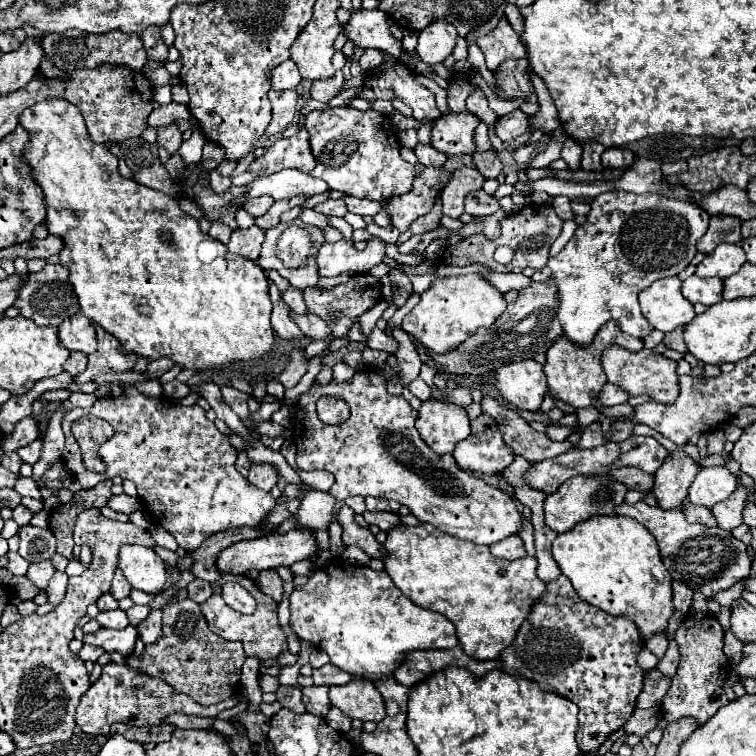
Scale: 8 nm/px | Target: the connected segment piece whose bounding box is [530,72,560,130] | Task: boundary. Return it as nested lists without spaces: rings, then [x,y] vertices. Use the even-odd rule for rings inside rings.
[[[530,72],[530,78],[536,88],[538,106],[540,106],[540,110],[534,116],[530,116],[530,130],[556,130],[560,126],[560,120],[558,120],[558,112],[554,108],[554,102],[550,98],[550,94],[546,92],[546,86],[542,84],[542,80],[532,72]]]

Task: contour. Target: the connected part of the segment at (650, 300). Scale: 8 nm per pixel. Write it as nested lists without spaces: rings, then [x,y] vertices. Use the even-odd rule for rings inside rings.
[[[662,278],[640,292],[640,308],[652,328],[672,332],[696,316],[694,306],[682,296],[680,286],[680,278]]]

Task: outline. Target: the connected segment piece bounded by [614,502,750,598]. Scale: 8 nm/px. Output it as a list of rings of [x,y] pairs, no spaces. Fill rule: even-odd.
[[[624,502],[618,508],[614,508],[614,512],[620,516],[630,516],[644,524],[658,540],[660,556],[670,576],[692,590],[700,590],[706,598],[712,598],[720,590],[728,590],[738,580],[750,576],[750,558],[746,554],[746,544],[736,540],[732,532],[726,532],[718,526],[708,528],[702,524],[686,522],[682,508],[664,510],[660,506],[648,506],[646,502]]]

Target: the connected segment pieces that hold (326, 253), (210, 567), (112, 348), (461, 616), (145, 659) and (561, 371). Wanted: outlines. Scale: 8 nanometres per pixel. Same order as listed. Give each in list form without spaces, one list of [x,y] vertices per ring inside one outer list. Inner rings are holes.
[[[370,236],[366,250],[358,252],[354,242],[340,240],[336,244],[324,244],[318,250],[318,272],[320,276],[338,276],[342,272],[368,272],[384,258],[384,242]]]
[[[232,528],[232,530],[226,530],[226,532],[218,532],[210,538],[206,538],[194,552],[192,552],[192,566],[190,566],[190,572],[196,576],[196,578],[202,578],[206,582],[216,582],[220,578],[220,572],[216,570],[214,562],[216,562],[216,556],[220,550],[240,542],[240,540],[250,540],[250,538],[258,538],[258,536],[264,536],[262,528]]]
[[[94,324],[94,330],[96,330],[96,342],[98,342],[98,350],[94,354],[88,356],[88,366],[82,374],[78,374],[76,382],[78,384],[86,384],[90,382],[98,372],[124,372],[124,370],[132,370],[136,360],[138,360],[138,354],[134,352],[120,352],[118,346],[120,342],[108,334],[102,326]]]
[[[432,524],[418,526],[394,526],[388,532],[384,542],[386,556],[382,558],[384,570],[392,578],[392,582],[418,606],[440,612],[454,626],[464,652],[474,660],[494,660],[500,652],[512,644],[522,620],[530,612],[530,606],[544,592],[544,582],[536,576],[536,558],[524,556],[514,562],[494,558],[488,548],[480,544],[470,544],[468,540],[458,540],[454,536],[446,536],[438,532]]]
[[[188,598],[166,604],[162,612],[162,636],[154,644],[148,644],[140,656],[126,656],[126,664],[168,682],[174,690],[188,694],[202,706],[218,704],[230,698],[240,688],[240,670],[246,660],[242,644],[226,642],[214,634],[208,628],[200,606]]]
[[[614,320],[606,322],[596,338],[588,344],[588,346],[574,346],[570,344],[570,340],[566,340],[566,336],[560,336],[546,352],[546,364],[544,364],[544,374],[548,378],[548,386],[552,392],[556,392],[556,396],[564,402],[568,402],[570,406],[574,408],[588,408],[592,406],[592,400],[600,394],[600,386],[606,384],[606,374],[602,370],[602,364],[600,364],[600,356],[602,352],[612,346],[612,344],[618,344],[622,348],[628,348],[632,352],[638,352],[644,348],[642,340],[640,338],[634,338],[630,334],[624,334],[622,330],[618,330],[618,324],[614,324]]]

